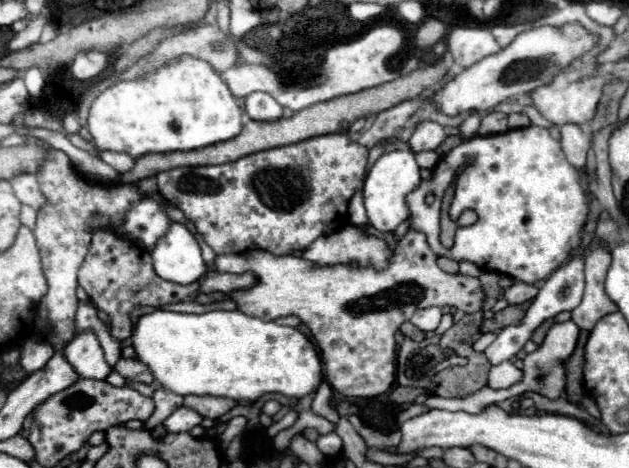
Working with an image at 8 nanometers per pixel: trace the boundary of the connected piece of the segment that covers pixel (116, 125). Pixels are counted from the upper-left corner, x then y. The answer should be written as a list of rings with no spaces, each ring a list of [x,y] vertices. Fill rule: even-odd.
[[[181,56],[153,74],[129,82],[117,82],[101,92],[89,112],[87,128],[99,150],[125,152],[131,158],[149,152],[175,152],[175,150],[195,150],[209,144],[225,142],[241,132],[241,108],[235,104],[235,96],[229,92],[221,76],[203,60]]]

